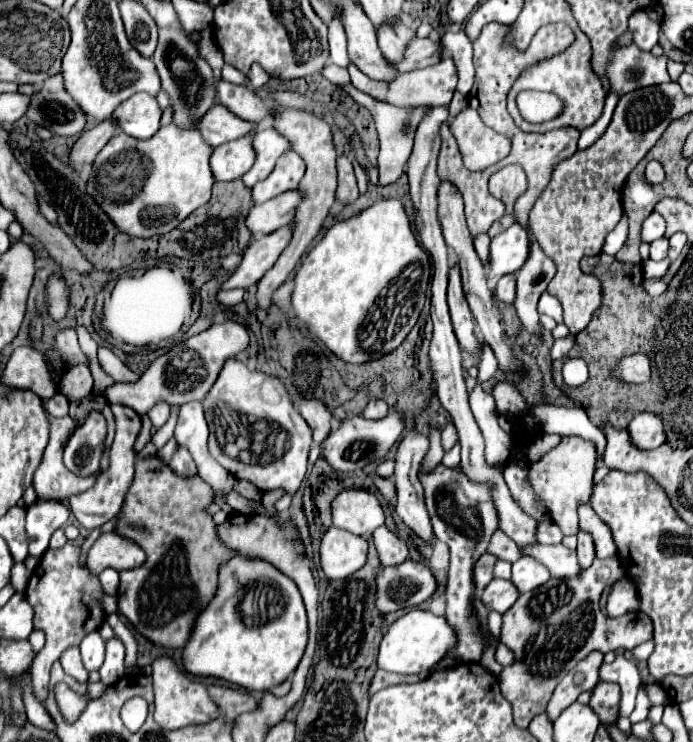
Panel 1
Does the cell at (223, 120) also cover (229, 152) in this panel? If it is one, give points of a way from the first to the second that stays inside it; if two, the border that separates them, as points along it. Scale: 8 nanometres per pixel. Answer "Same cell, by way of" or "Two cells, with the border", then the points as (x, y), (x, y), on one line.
Two cells, with the border (213, 148), (219, 147), (224, 143), (232, 142), (236, 139), (244, 138), (247, 134), (251, 134), (252, 131), (257, 130)

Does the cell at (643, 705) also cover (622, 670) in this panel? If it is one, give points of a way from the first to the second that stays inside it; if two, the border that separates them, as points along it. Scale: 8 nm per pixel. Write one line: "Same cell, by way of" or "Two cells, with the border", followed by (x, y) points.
Two cells, with the border (629, 717), (631, 715), (631, 712), (635, 709), (637, 692), (639, 691), (641, 684), (645, 683)

